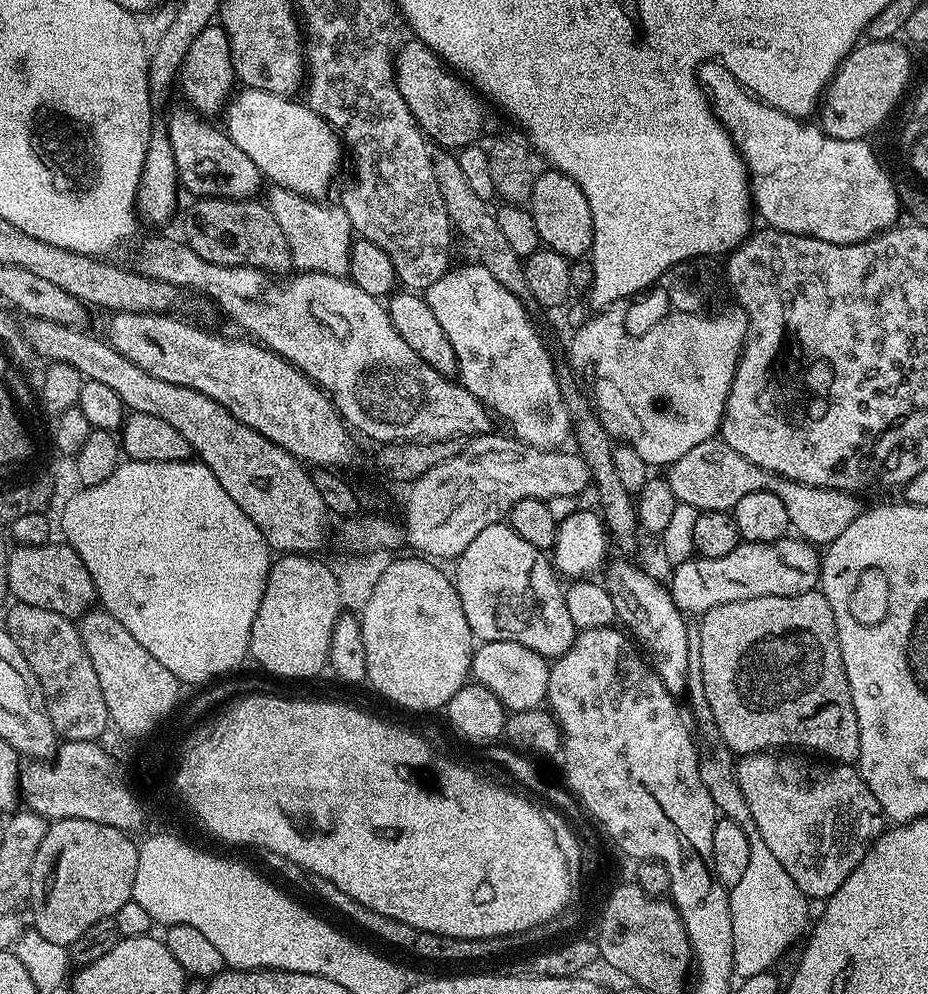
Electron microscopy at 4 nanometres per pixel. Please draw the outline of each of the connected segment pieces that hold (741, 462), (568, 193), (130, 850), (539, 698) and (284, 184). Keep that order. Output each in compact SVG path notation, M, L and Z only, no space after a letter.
M713 438L694 446L689 453L682 454L677 462L670 464L666 472L664 479L674 490L677 503L694 506L699 512L731 511L739 499L752 492L777 494L786 506L789 527L814 546L827 546L838 538L862 511L862 504L853 493L836 488L806 486L805 483L768 473L732 450L722 438Z
M547 171L537 175L526 205L534 218L534 226L538 226L540 243L569 262L587 257L594 242L594 218L590 214L586 194L582 194L582 186L578 186L578 182L564 172Z
M82 818L49 823L26 881L32 895L31 927L47 941L68 948L94 922L115 917L116 911L132 899L134 874L138 874L140 850L130 837L127 831Z
M486 641L472 653L471 679L486 686L509 713L541 707L548 695L549 661L514 641Z
M244 88L239 94L233 95L229 99L223 113L223 131L228 137L258 166L261 177L265 181L271 182L277 188L285 188L291 192L297 192L299 196L310 196L313 198L323 197L323 192L332 184L332 179L336 176L336 171L340 168L340 152L342 156L342 140L337 129L322 119L314 110L310 110L307 103L299 99L270 94L266 90L254 90Z

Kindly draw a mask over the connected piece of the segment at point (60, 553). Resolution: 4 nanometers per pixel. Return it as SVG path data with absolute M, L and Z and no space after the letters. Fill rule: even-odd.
M49 542L38 546L21 544L13 547L8 554L8 590L19 603L42 606L42 610L54 610L69 618L79 618L97 603L96 587L90 578L90 570L78 558L78 554L66 542Z

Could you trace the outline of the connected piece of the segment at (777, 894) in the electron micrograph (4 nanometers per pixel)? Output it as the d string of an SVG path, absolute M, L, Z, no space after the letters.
M712 738L708 749L705 752L703 749L698 759L702 786L706 786L723 819L733 820L734 823L742 825L750 842L750 862L746 865L746 871L743 872L740 881L728 894L730 930L734 930L732 970L737 977L747 978L775 969L787 953L784 951L796 939L799 941L805 935L810 924L810 919L808 920L810 901L802 894L802 890L798 890L794 878L790 878L790 874L782 870L782 862L778 862L778 858L770 854L770 846L762 842L762 834L758 834L754 826L750 806L746 806L746 798L736 781L734 754L731 750L720 743L719 739Z

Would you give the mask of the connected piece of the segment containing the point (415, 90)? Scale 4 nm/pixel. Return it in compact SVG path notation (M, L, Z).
M405 39L396 50L394 67L398 94L406 98L406 106L410 106L418 126L433 145L441 144L438 146L444 150L461 150L469 145L475 145L480 140L478 138L488 124L488 112L484 109L485 101L457 73L453 72L434 50L430 50L421 40Z

